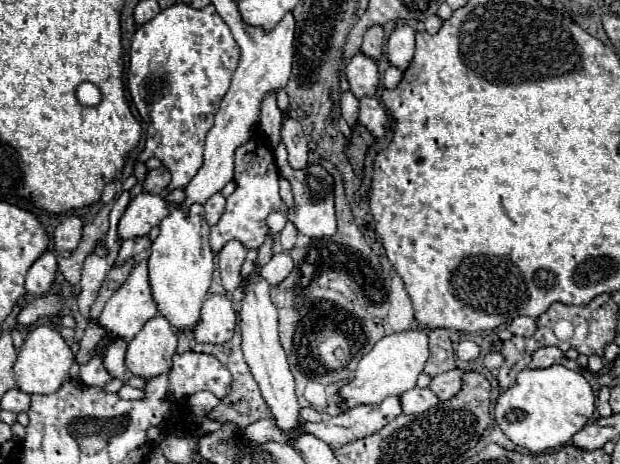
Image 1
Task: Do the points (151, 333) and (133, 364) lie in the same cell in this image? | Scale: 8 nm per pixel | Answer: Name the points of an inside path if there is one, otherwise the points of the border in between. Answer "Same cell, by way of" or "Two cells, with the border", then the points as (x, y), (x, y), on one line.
Same cell, by way of (136, 355)

